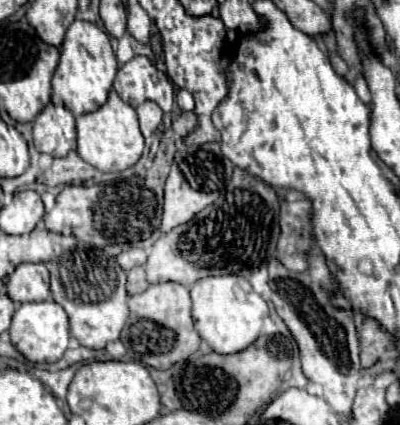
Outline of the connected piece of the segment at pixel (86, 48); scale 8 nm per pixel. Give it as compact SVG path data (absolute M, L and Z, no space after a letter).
M75 20L65 34L61 46L61 60L53 74L53 92L63 100L63 104L75 114L95 112L105 104L117 72L117 60L109 42L109 36L95 24L85 20Z

